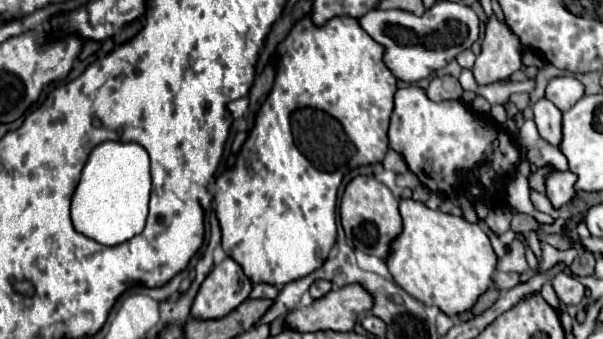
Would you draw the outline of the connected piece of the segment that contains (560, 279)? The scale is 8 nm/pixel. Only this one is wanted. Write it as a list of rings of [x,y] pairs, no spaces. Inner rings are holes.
[[[559,272],[553,278],[553,288],[563,304],[577,304],[585,296],[585,286],[577,278],[571,278],[565,272]]]

